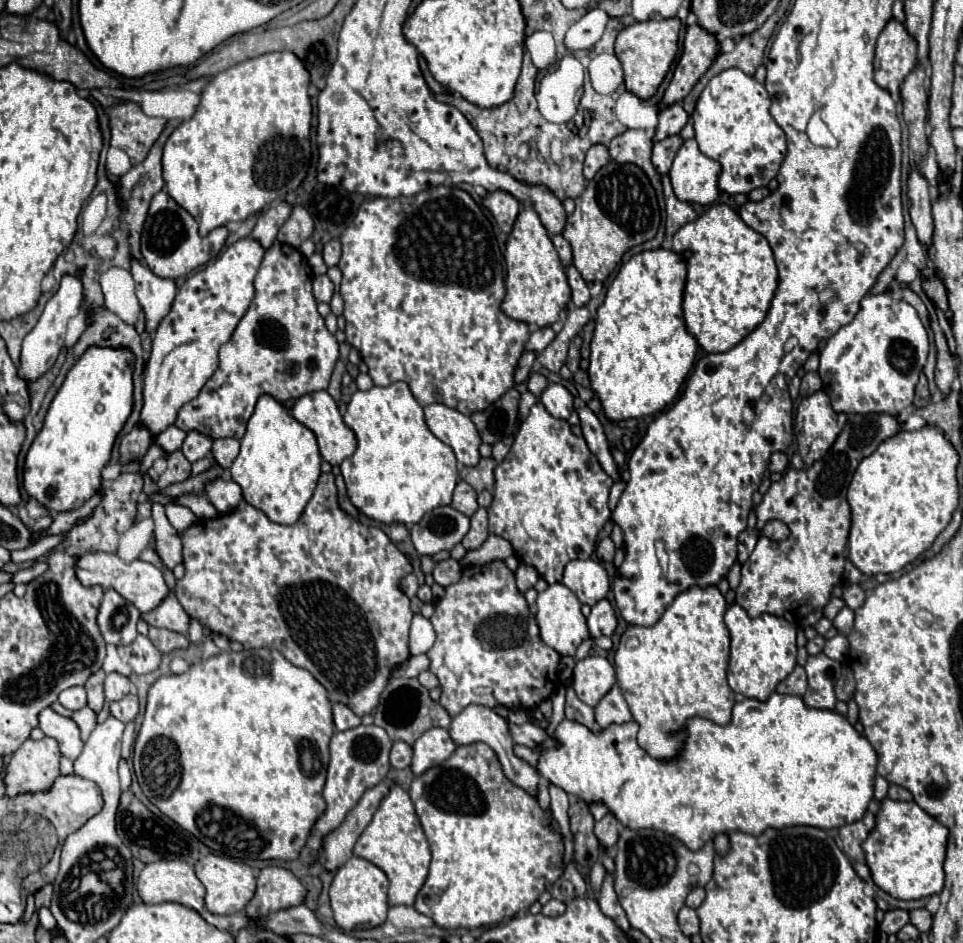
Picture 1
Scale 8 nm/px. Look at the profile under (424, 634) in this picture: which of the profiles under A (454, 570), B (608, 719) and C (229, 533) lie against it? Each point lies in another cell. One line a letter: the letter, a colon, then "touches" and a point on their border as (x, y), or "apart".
A: apart
B: apart
C: touches (408, 635)

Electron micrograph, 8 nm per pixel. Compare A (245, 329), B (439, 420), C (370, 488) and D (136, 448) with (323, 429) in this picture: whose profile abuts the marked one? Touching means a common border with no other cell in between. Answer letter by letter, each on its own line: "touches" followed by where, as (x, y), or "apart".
A: touches (311, 392)
B: apart
C: touches (354, 436)
D: apart

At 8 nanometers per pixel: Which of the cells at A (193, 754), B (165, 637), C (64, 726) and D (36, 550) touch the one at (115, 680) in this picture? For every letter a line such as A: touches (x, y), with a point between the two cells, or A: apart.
A: apart
B: apart
C: apart
D: apart

